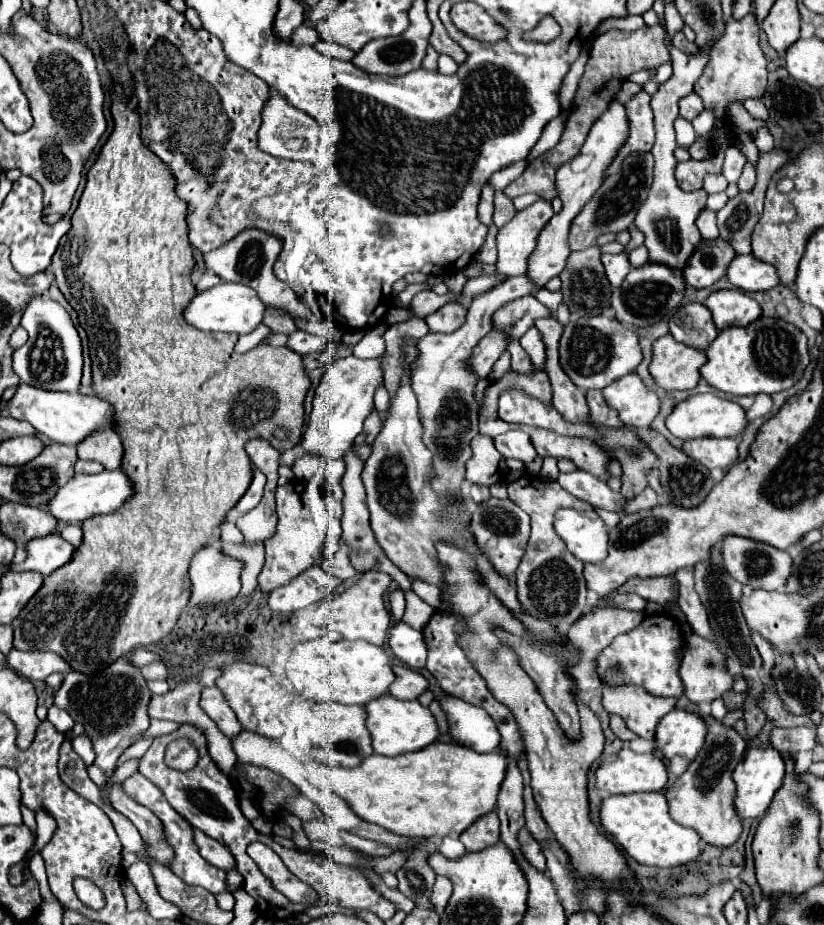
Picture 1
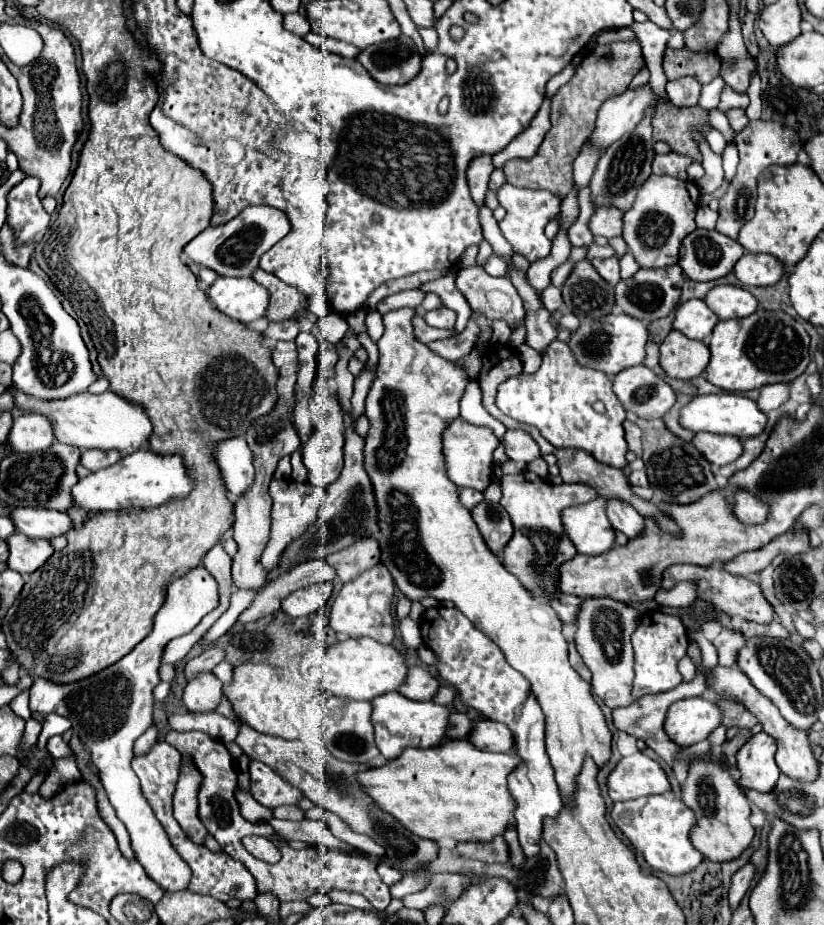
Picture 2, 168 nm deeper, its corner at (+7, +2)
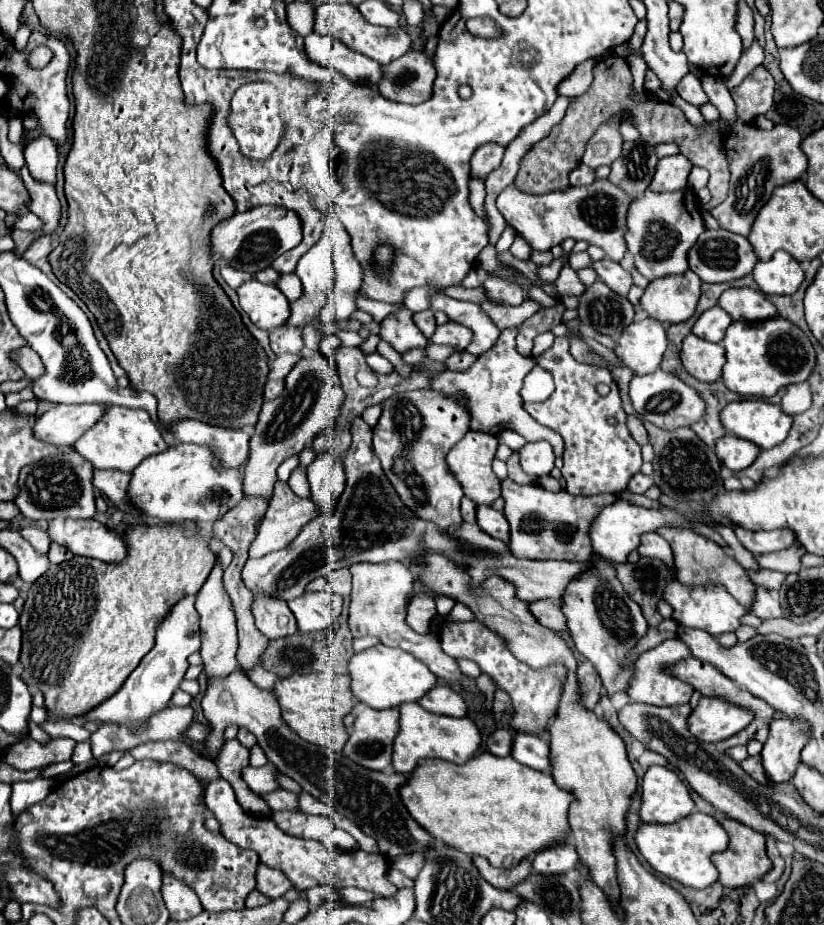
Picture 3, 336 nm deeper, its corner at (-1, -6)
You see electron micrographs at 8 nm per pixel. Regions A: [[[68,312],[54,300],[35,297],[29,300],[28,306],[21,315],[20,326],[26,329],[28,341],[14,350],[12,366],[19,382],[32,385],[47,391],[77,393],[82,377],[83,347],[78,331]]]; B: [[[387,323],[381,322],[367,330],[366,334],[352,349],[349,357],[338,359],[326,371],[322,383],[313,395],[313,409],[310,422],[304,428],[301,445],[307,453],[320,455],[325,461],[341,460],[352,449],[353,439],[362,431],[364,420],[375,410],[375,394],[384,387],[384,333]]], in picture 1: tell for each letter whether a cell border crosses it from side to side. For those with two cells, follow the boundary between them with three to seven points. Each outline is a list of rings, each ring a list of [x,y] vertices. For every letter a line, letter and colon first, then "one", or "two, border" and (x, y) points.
A: one
B: two, border (383, 354), (381, 353), (373, 357), (353, 356)

